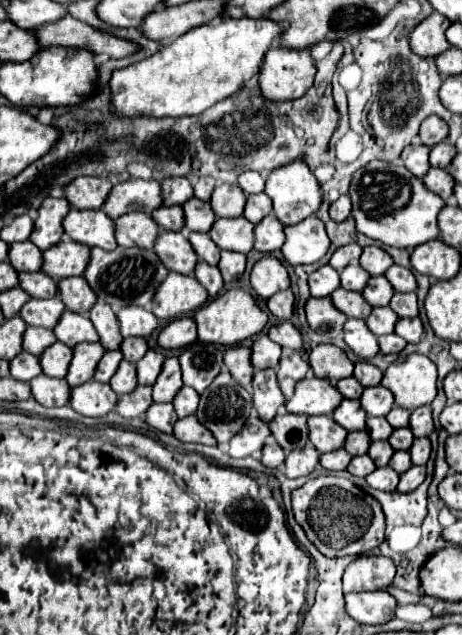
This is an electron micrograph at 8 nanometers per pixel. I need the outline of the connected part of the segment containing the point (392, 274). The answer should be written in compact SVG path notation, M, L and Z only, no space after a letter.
M392 265L384 277L392 283L394 291L398 293L410 293L410 291L416 291L416 279L414 279L414 273L410 269L404 269L400 265Z

